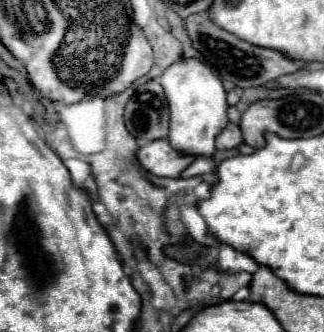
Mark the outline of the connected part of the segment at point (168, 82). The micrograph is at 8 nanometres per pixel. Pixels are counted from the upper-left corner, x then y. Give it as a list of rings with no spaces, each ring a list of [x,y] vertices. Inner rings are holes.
[[[181,59],[167,67],[163,75],[159,77],[159,83],[165,89],[167,101],[169,101],[169,111],[171,111],[171,127],[169,127],[169,143],[183,153],[191,155],[213,155],[215,153],[215,137],[225,129],[229,123],[227,119],[227,91],[225,91],[225,101],[217,103],[217,91],[215,85],[221,83],[221,79],[213,73],[213,69],[201,61],[201,59]],[[183,83],[189,83],[189,91]]]

